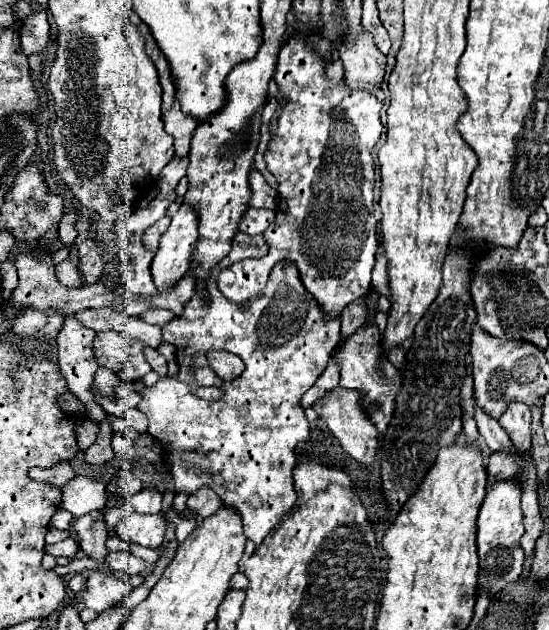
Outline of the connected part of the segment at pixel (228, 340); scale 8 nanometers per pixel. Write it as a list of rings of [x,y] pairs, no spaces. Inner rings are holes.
[[[238,232],[234,236],[234,244],[230,254],[220,262],[220,268],[214,268],[212,278],[208,280],[206,288],[210,300],[202,300],[196,292],[194,298],[186,304],[184,314],[174,318],[162,328],[162,340],[172,342],[178,352],[178,366],[180,372],[174,378],[162,378],[154,386],[146,386],[142,380],[130,382],[130,388],[140,394],[138,410],[148,418],[148,432],[152,438],[164,442],[166,452],[176,456],[180,454],[184,464],[168,464],[168,472],[178,472],[178,492],[194,494],[202,486],[212,488],[224,506],[232,506],[242,516],[242,526],[246,538],[254,544],[262,544],[268,532],[294,508],[296,504],[296,490],[292,480],[292,468],[296,466],[294,448],[298,442],[308,438],[308,420],[304,416],[304,408],[300,404],[302,394],[316,382],[316,378],[324,372],[332,350],[340,342],[340,318],[328,318],[316,304],[316,300],[306,292],[298,270],[292,262],[280,262],[272,270],[266,288],[260,296],[250,302],[230,302],[214,284],[220,270],[236,264],[238,260],[246,258],[260,258],[268,252],[268,244],[264,238],[248,236]],[[210,350],[228,350],[242,358],[246,364],[244,374],[232,382],[220,380],[210,364],[206,362],[206,354]],[[202,384],[216,384],[224,390],[222,400],[200,400],[190,390],[196,390]]]

